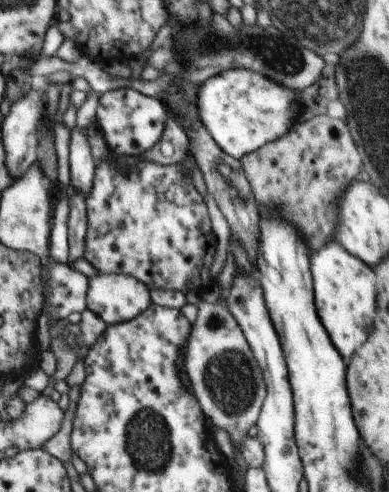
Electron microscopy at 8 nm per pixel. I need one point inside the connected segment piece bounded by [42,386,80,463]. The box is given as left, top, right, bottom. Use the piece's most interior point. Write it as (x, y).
(59, 446)

